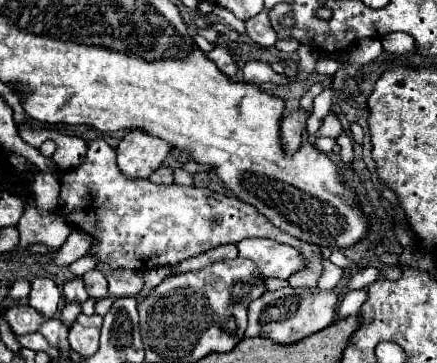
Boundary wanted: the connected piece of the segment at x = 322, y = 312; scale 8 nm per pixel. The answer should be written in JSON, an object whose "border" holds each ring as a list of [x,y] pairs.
{"border":[[[281,288],[273,292],[265,292],[261,298],[251,302],[249,306],[249,326],[247,326],[247,338],[269,338],[277,344],[295,344],[323,328],[327,328],[335,320],[339,296],[335,290],[303,290],[303,288]]]}

